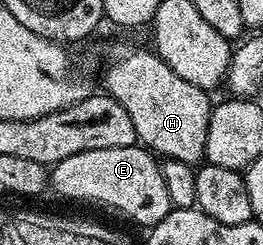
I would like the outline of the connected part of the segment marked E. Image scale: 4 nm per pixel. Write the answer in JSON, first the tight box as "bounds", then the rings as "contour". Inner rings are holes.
{"bounds":[50,144,174,228],"contour":[[[140,144],[120,148],[94,148],[90,152],[66,156],[55,163],[50,170],[50,186],[64,198],[81,198],[84,202],[117,206],[138,225],[151,228],[157,226],[174,208],[161,163],[156,161],[157,155]]]}

